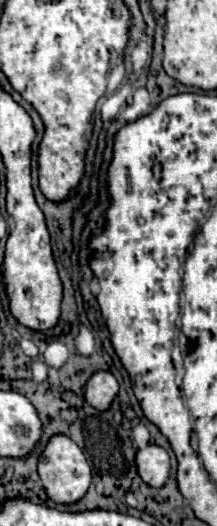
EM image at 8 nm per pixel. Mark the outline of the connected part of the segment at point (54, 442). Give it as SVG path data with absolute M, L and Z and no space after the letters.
M64 434L50 436L46 448L42 450L42 454L38 458L38 474L44 484L46 494L58 504L72 504L72 502L80 500L86 494L86 488L90 486L90 466L86 462L82 450L78 448L78 444L74 444Z

